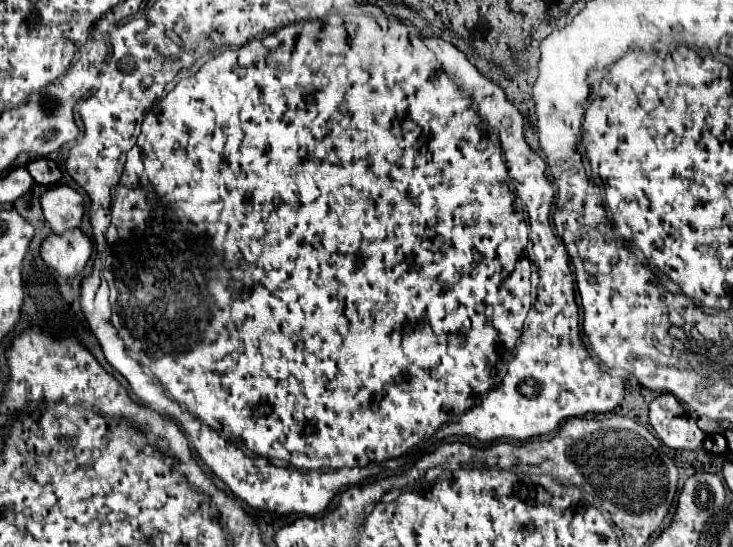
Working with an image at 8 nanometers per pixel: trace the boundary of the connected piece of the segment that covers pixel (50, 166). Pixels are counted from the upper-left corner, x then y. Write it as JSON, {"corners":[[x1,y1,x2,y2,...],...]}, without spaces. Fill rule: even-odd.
{"corners":[[38,158,38,160,32,160,28,166,28,172,32,174,32,178,36,180,36,184,42,184,42,186,54,186,60,182,62,178,62,172,60,168,56,166,56,162,48,160,48,158]]}

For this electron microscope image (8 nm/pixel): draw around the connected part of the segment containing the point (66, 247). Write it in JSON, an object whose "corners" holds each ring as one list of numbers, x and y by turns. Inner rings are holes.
{"corners":[[80,230,50,234,40,246,42,260,62,278,78,276,92,256,92,242]]}

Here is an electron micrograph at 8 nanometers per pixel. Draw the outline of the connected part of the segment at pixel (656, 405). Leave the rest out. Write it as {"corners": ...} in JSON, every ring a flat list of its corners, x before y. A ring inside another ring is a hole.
{"corners":[[662,394,650,404,650,424,658,438,674,450,698,450,706,438,672,394]]}

